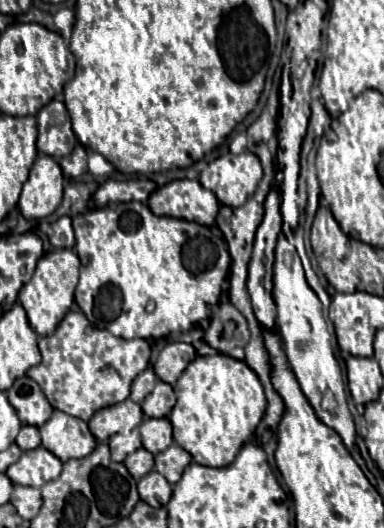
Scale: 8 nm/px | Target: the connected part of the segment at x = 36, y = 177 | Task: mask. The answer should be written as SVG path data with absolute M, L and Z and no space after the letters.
M40 156L34 166L30 168L30 178L26 180L24 188L22 188L22 194L20 194L20 202L18 202L18 208L22 212L22 216L26 220L36 220L36 218L44 218L44 216L50 216L58 204L62 202L62 188L64 188L64 176L62 176L62 170L58 166L58 162L52 158L52 156Z

